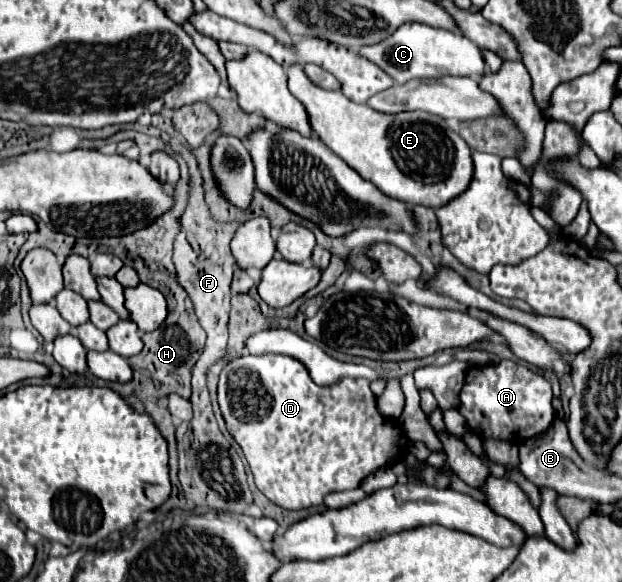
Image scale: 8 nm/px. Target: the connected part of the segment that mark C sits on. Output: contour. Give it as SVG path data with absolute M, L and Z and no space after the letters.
M401 26L387 40L365 46L359 56L377 64L395 82L405 84L411 78L439 78L439 76L475 76L477 80L485 74L481 50L471 44L461 32L437 30L431 26Z

